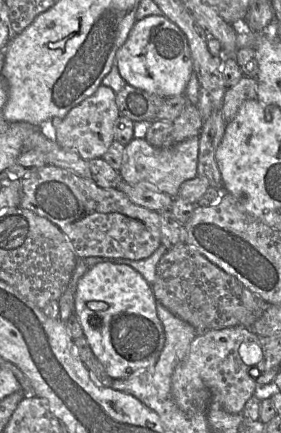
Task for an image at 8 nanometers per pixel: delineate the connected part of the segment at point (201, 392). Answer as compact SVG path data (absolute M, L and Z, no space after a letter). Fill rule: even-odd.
M229 327L229 328L223 328L223 329L208 330L208 331L200 332L198 334L198 336L191 342L190 348L186 357L176 366L172 375L172 379L171 379L172 399L180 410L188 414L206 413L210 401L213 400L217 402L225 411L231 414L242 413L246 403L254 395L255 391L257 390L258 384L257 384L256 378L260 376L260 373L259 373L260 364L259 363L255 365L254 367L249 367L242 360L240 353L239 353L239 349L240 349L241 344L243 343L254 343L255 345L258 345L262 349L262 346L260 344L260 338L257 337L256 334L251 329L246 328L246 327Z

